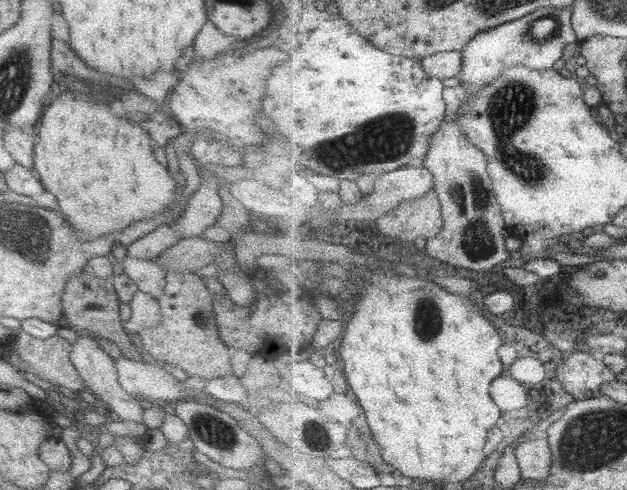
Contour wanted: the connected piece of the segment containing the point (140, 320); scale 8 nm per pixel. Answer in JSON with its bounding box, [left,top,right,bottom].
[121,291,160,337]

